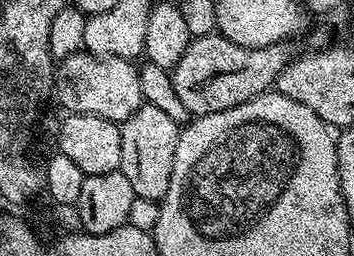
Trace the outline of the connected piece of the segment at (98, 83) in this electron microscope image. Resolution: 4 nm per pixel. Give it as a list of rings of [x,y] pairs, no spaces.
[[[86,49],[58,60],[53,95],[59,98],[64,112],[89,113],[120,125],[144,104],[139,67],[132,60],[116,55],[93,55]]]

